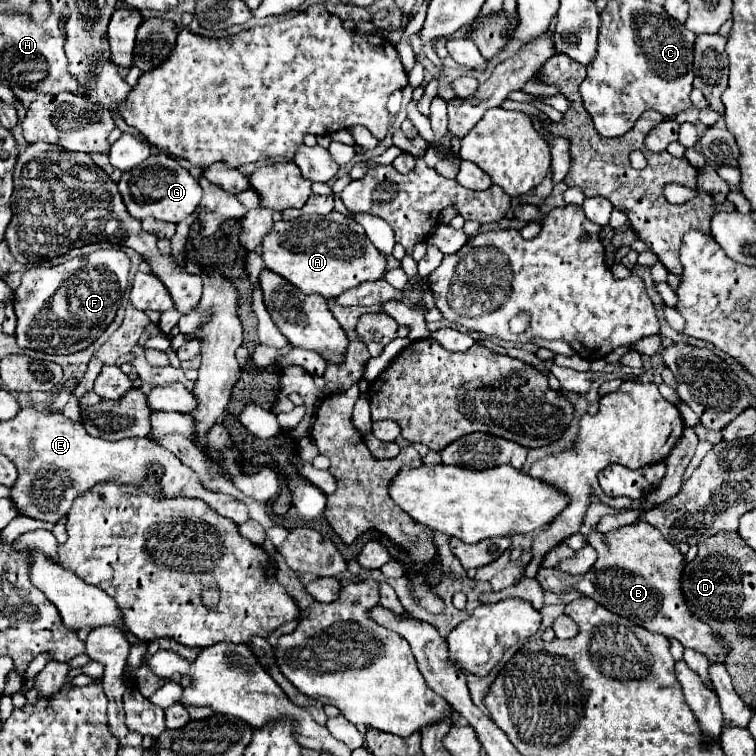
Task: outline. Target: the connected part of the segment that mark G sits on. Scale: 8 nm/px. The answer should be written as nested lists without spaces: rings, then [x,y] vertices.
[[[164,153],[150,155],[146,161],[136,165],[136,169],[122,173],[122,179],[118,181],[118,189],[122,193],[128,213],[132,217],[136,217],[136,219],[154,217],[154,219],[170,221],[170,223],[178,223],[178,221],[190,217],[202,197],[200,183],[186,169],[182,169],[172,157],[168,157]]]

